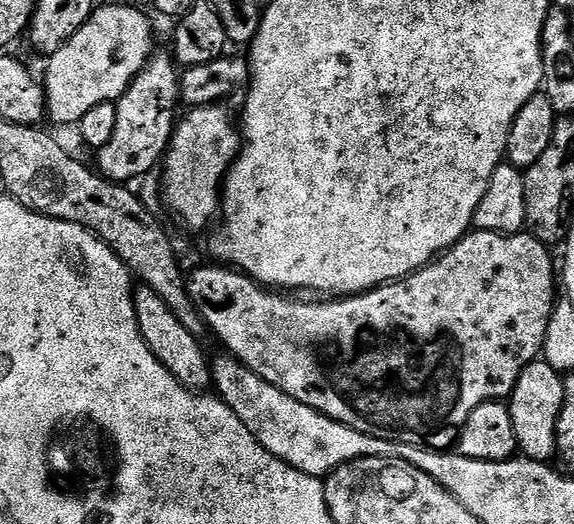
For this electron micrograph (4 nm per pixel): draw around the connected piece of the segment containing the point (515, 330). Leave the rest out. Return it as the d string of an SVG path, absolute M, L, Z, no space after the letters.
M471 231L462 237L458 243L446 249L441 256L430 261L426 267L421 268L419 272L413 272L404 280L393 280L390 284L382 284L379 288L374 288L370 292L363 292L360 296L343 296L341 298L322 298L319 304L313 304L310 300L293 300L293 295L279 294L274 290L267 290L263 285L258 284L252 277L245 275L229 266L213 266L214 268L198 268L194 273L189 273L188 287L190 290L190 298L198 308L198 313L205 320L207 329L211 333L218 335L218 340L222 344L226 344L225 351L231 356L235 356L245 368L252 370L256 375L262 376L264 382L272 382L272 386L276 386L280 390L284 390L284 394L288 394L292 398L296 398L296 402L304 402L304 406L312 406L312 410L320 410L328 418L332 418L336 422L344 422L344 426L352 426L352 430L360 430L369 436L379 436L385 440L397 440L403 444L413 444L415 441L421 442L423 445L430 446L435 442L434 436L438 436L441 432L446 432L449 428L454 430L461 429L462 425L468 422L468 418L472 414L472 410L476 410L476 406L485 404L487 400L505 401L513 392L516 382L520 378L520 374L524 369L532 363L533 360L539 359L540 353L546 347L546 335L548 334L548 326L550 319L554 313L556 303L556 295L554 296L554 276L556 280L556 268L554 272L554 260L550 257L551 249L547 245L541 244L536 237L529 234L515 234L513 236L502 236L499 232L480 232Z

